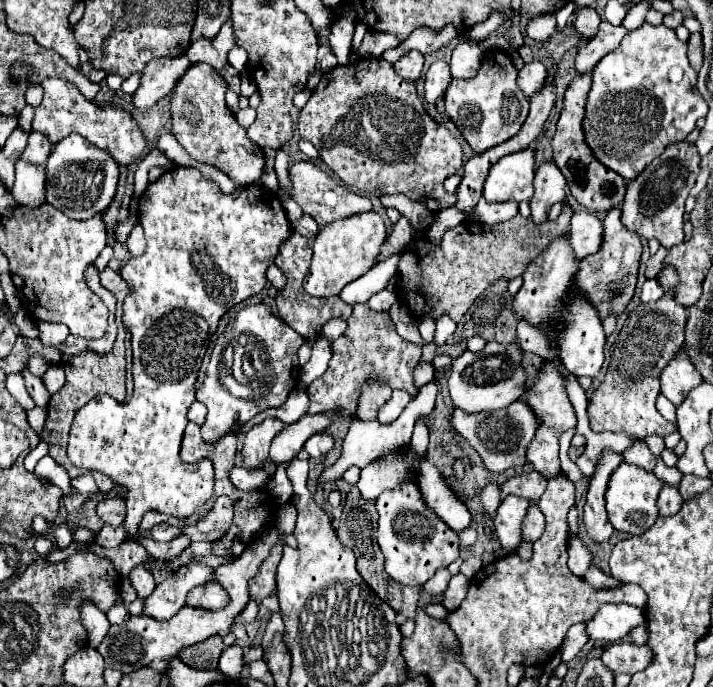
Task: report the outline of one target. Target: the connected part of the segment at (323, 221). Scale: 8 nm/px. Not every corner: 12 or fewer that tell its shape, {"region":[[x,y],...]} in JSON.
{"region":[[311,161],[289,167],[289,197],[321,227],[372,210]]}

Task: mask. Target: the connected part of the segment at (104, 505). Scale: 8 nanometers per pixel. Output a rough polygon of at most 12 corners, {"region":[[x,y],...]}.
{"region":[[103,499],[97,515],[103,523],[119,527],[125,505],[121,499]]}

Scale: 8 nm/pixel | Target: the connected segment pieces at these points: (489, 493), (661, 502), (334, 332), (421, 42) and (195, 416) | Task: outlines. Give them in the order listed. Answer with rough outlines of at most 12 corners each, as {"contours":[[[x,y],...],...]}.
{"contours":[[[499,485],[481,491],[481,503],[489,515],[499,507]],[[663,485],[657,499],[661,517],[675,515],[683,505],[679,489]],[[331,319],[323,327],[327,339],[337,339],[343,335],[347,321]],[[453,25],[439,31],[421,27],[397,49],[383,51],[393,63],[411,49],[439,51],[459,33]],[[199,401],[191,403],[187,409],[187,419],[203,423],[207,415],[205,405]]]}

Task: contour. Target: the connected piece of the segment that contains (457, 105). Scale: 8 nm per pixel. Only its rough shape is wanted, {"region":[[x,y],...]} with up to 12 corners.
{"region":[[503,51],[453,79],[447,113],[475,153],[517,135],[529,99]]}

